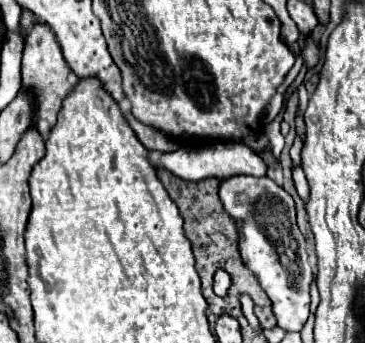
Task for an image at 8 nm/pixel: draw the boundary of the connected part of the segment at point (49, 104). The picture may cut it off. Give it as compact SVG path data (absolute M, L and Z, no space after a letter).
M34 23L32 31L28 33L26 41L24 41L24 55L22 55L22 65L20 65L20 73L22 73L22 89L34 95L34 125L40 119L46 119L50 129L56 125L56 115L62 109L62 101L68 95L68 89L72 89L72 83L68 83L66 73L70 73L64 57L62 57L62 49L60 45L54 41L54 31L44 25L44 23Z

